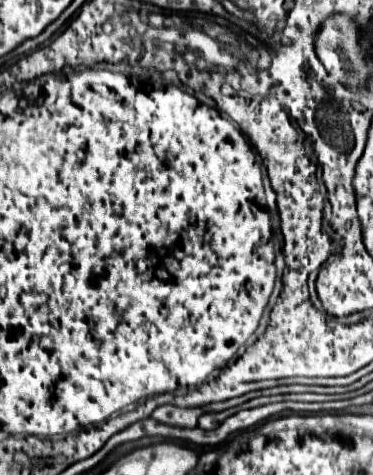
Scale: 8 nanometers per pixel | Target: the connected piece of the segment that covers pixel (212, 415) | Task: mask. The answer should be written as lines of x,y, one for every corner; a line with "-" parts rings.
228,408
228,410
224,410
224,412
208,412
208,414
200,416
198,426
204,428
204,430
214,430
218,424
222,424
222,420
226,420
226,418
232,416
232,414
236,414
234,408

